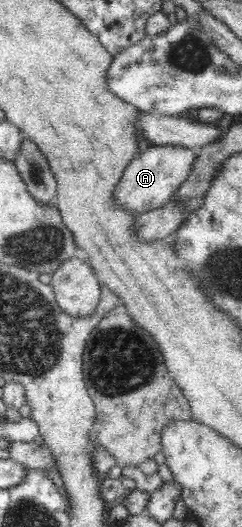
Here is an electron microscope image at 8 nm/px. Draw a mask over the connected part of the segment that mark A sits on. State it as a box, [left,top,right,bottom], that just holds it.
[112,145,197,216]

